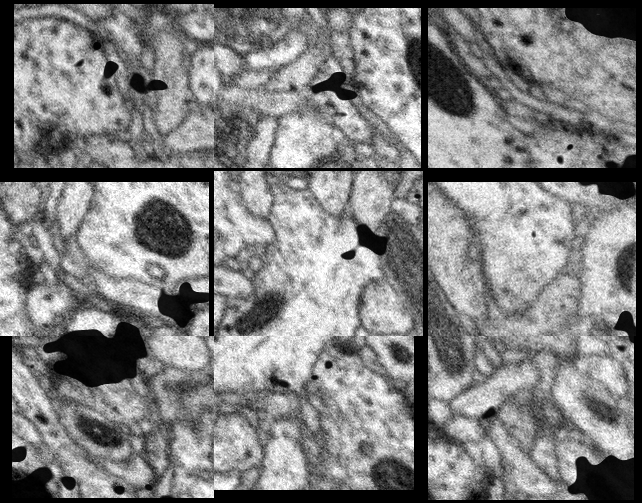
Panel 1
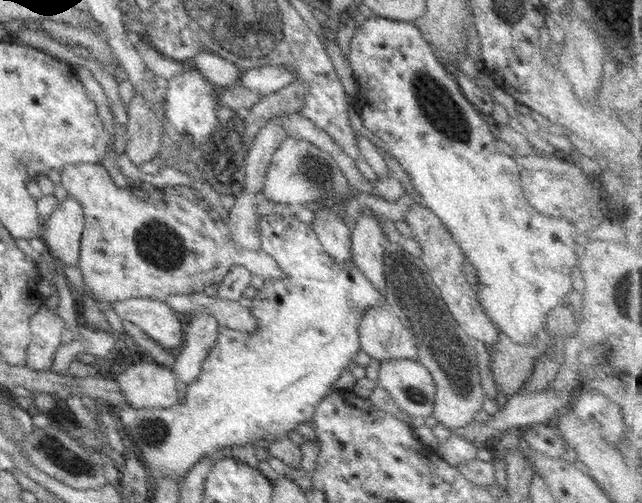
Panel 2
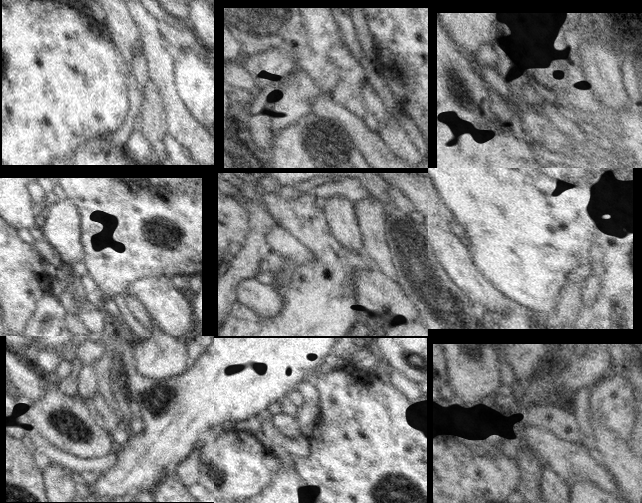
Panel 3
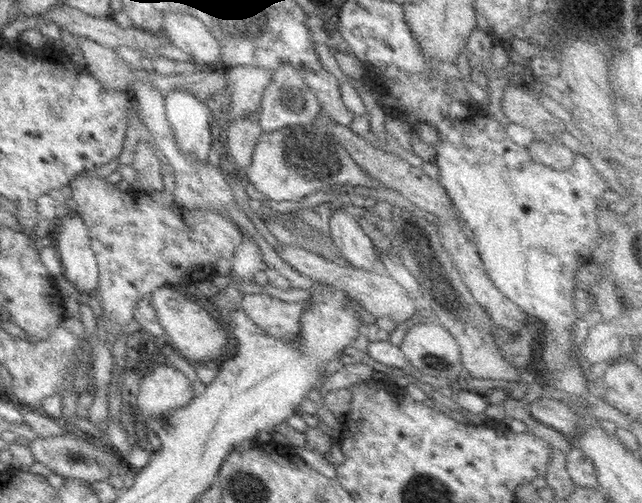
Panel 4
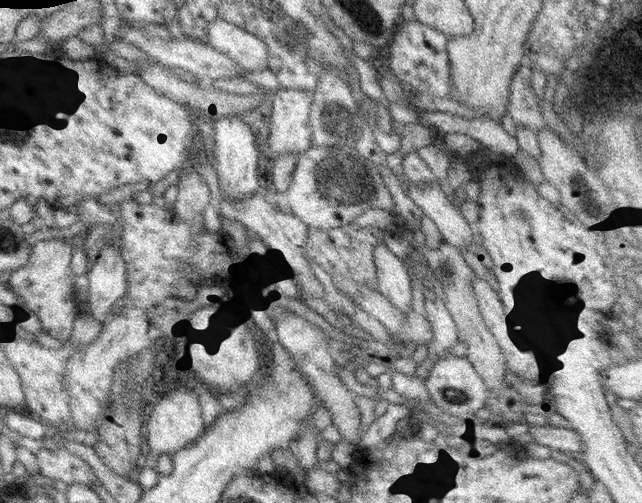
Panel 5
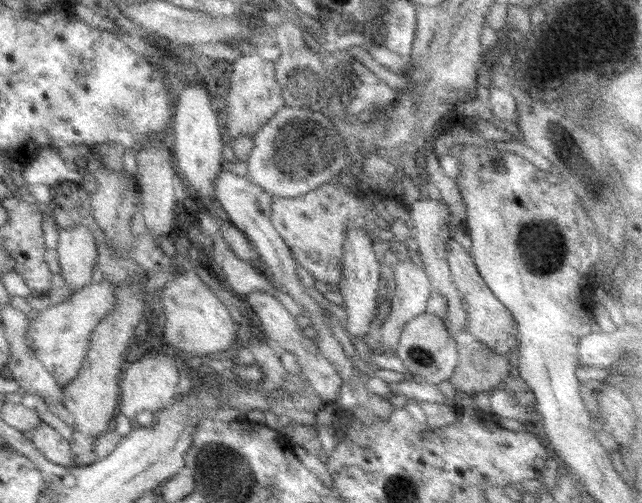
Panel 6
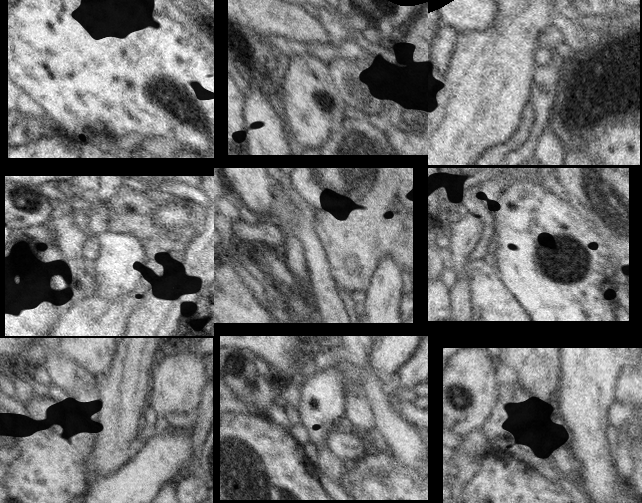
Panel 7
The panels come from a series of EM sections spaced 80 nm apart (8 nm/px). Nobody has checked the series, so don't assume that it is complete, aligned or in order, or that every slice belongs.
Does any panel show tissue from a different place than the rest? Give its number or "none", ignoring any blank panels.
none

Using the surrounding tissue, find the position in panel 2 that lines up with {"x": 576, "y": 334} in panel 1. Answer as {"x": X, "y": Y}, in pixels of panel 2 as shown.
{"x": 576, "y": 355}

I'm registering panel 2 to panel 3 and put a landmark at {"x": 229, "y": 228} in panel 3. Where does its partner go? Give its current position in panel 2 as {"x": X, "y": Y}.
{"x": 211, "y": 250}

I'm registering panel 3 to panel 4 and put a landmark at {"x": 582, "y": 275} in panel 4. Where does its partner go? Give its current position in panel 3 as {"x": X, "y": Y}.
{"x": 581, "y": 277}

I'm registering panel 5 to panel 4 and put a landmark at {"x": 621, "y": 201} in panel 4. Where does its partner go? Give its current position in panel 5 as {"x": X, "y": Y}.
{"x": 641, "y": 263}

